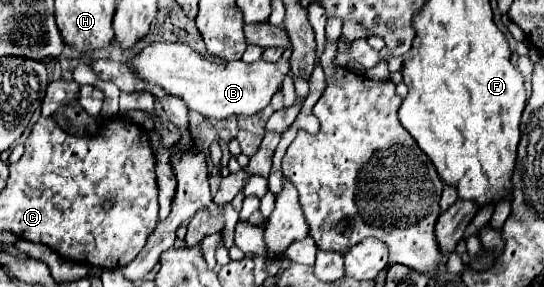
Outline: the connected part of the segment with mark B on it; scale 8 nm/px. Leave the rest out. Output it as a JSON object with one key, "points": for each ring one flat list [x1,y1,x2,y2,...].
{"points":[[155,42,149,44,141,54,137,54,129,62,131,70,153,84,159,84,169,94,179,96,185,100,187,108,211,118,221,120,229,116,253,116,263,112,265,106,269,106,275,92,281,90,283,78,289,74,289,60,281,58,277,62,253,62,245,64,241,60,237,62,209,62,201,54,197,54,189,44,175,42]]}

